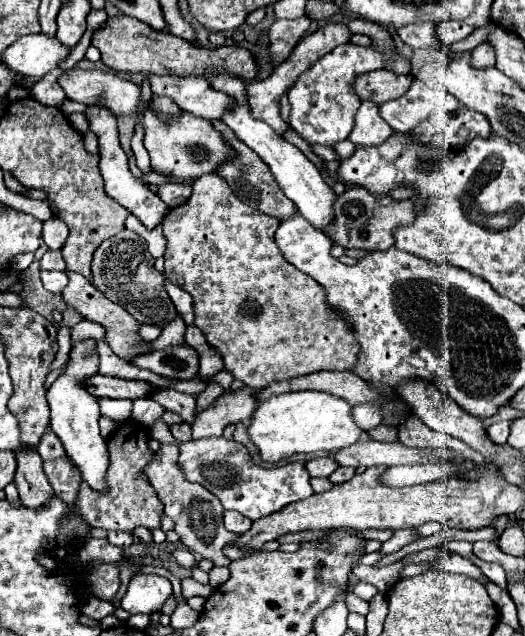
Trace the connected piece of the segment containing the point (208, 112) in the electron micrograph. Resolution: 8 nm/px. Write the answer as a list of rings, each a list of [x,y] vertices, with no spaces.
[[[148,74],[148,82],[152,88],[152,94],[168,96],[176,100],[176,104],[200,118],[216,120],[222,118],[222,112],[226,112],[232,106],[232,98],[226,94],[210,88],[202,76],[156,76]]]

